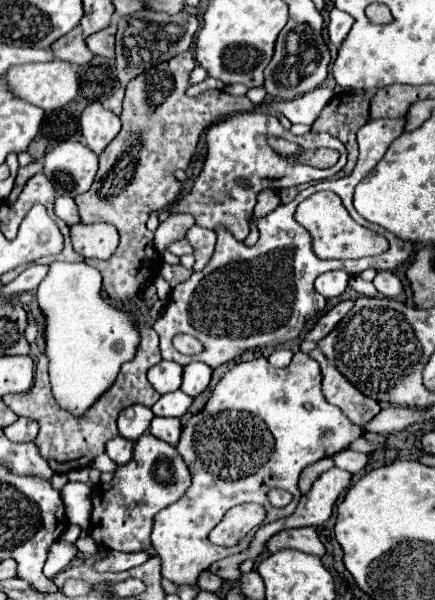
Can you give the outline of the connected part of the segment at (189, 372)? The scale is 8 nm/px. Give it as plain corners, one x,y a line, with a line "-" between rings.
191,362
189,366
185,366
181,390
187,396
195,398
197,394
201,394
209,386
209,380
211,380
211,368
203,362

